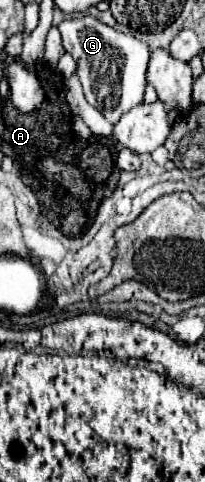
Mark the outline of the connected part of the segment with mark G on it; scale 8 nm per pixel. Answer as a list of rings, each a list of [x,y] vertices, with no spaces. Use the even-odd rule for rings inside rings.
[[[93,16],[65,18],[57,28],[61,32],[65,52],[71,54],[77,62],[77,76],[81,78],[87,102],[97,108],[111,124],[117,124],[125,112],[143,102],[147,86],[145,72],[151,54],[145,42],[137,40],[135,36],[117,32]]]

